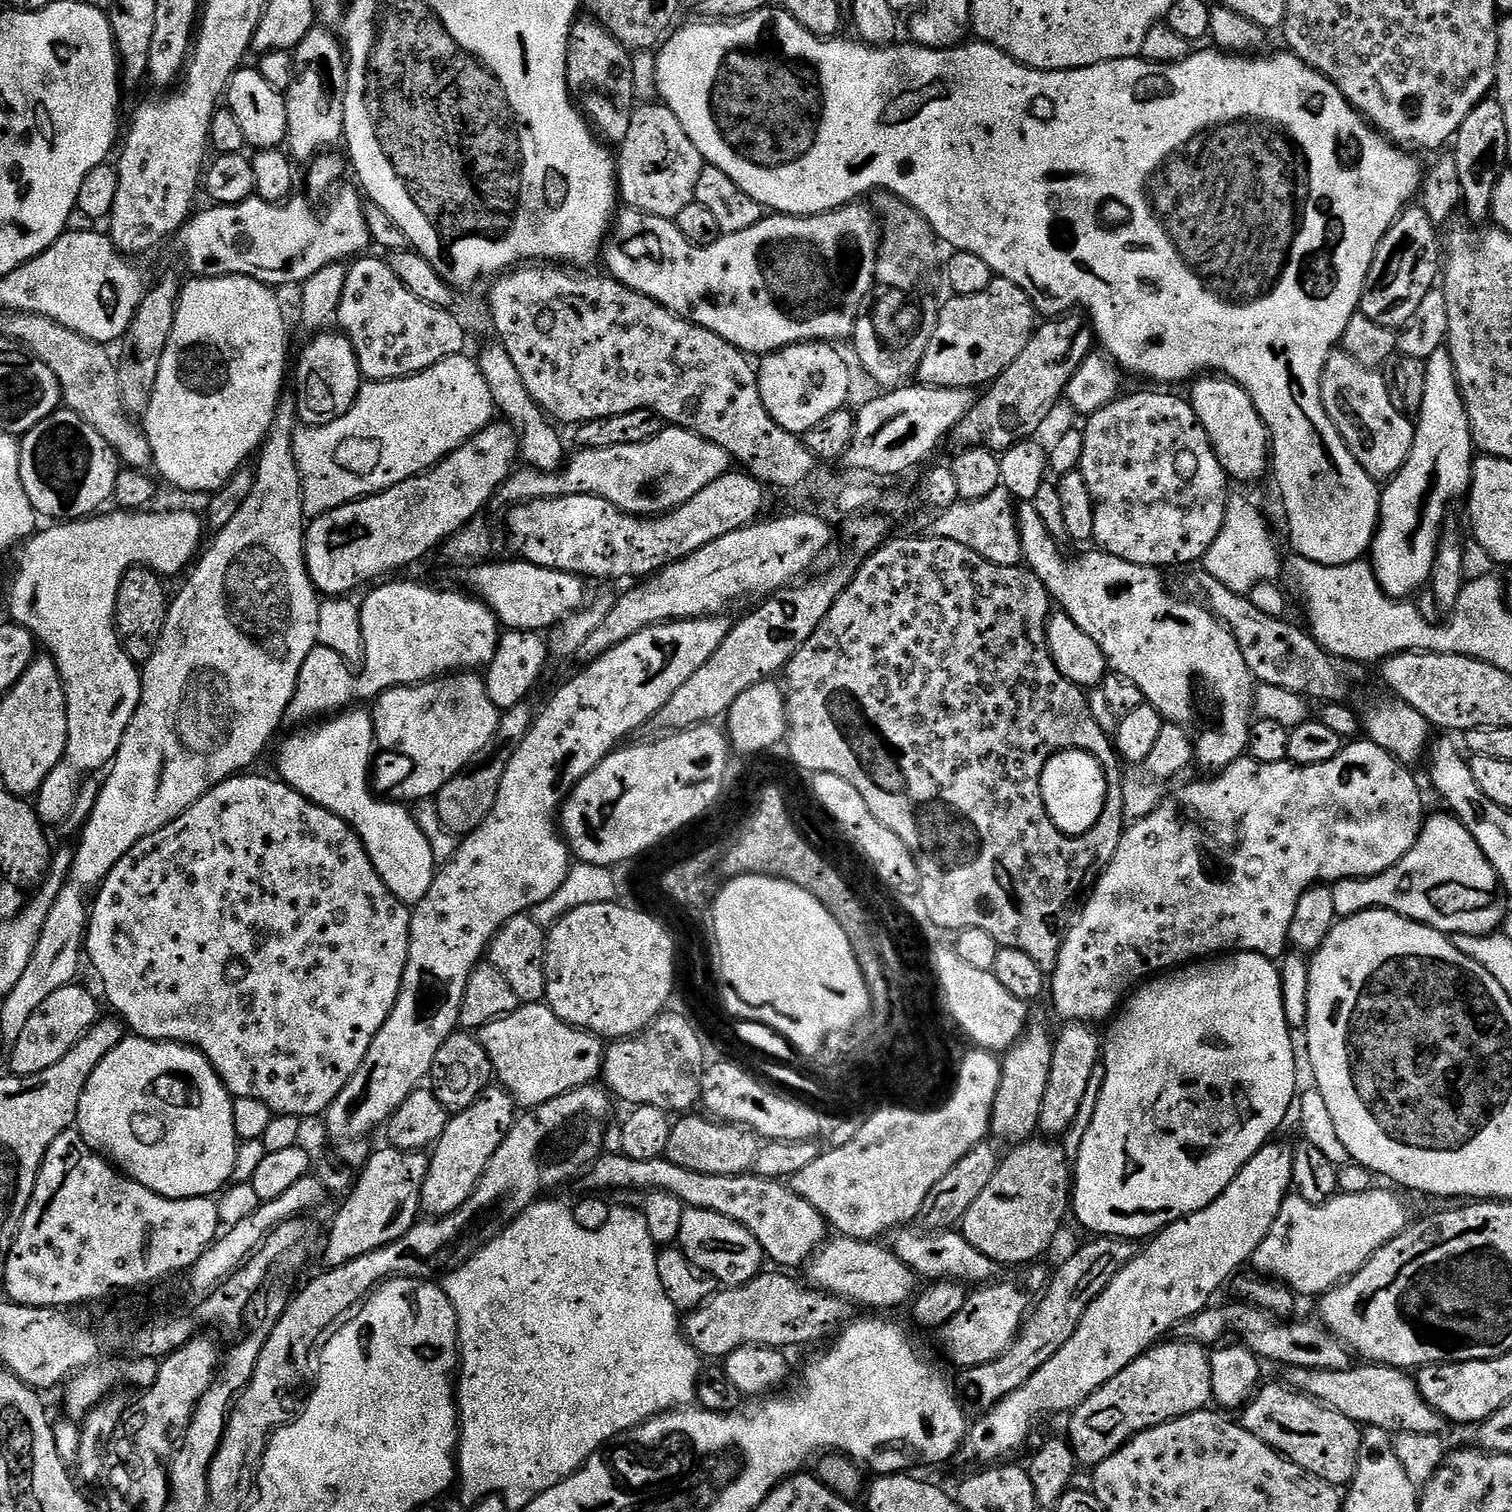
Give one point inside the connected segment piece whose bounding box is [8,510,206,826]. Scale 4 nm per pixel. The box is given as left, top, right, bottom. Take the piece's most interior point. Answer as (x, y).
(64, 589)

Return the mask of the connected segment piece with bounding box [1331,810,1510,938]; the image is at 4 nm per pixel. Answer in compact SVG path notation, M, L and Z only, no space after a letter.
M1444 810L1437 816L1429 815L1425 819L1424 829L1418 834L1412 849L1390 870L1377 876L1366 876L1362 880L1337 880L1331 885L1331 889L1334 894L1334 914L1337 918L1369 912L1372 908L1387 908L1389 912L1397 912L1408 920L1416 920L1419 924L1425 924L1456 938L1463 938L1466 934L1487 936L1495 933L1503 925L1504 916L1510 910L1509 901L1500 887L1494 866L1490 866L1478 842L1470 838L1470 830L1466 830L1462 822L1458 822L1455 816Z

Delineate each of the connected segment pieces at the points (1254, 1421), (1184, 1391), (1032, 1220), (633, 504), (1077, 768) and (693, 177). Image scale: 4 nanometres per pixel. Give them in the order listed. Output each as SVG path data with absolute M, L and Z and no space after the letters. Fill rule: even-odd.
M1265 1383L1244 1405L1242 1409L1244 1428L1250 1430L1250 1434L1254 1434L1262 1443L1270 1445L1275 1452L1285 1456L1290 1462L1302 1466L1302 1470L1337 1486L1351 1484L1356 1477L1356 1467L1360 1458L1361 1425L1346 1418L1346 1414L1338 1414L1338 1410L1328 1408L1325 1404L1319 1404L1312 1396L1297 1392L1287 1383L1267 1384Z
M1170 1341L1153 1345L1073 1409L1067 1435L1079 1465L1095 1468L1138 1433L1201 1412L1213 1401L1212 1364L1207 1349L1192 1341Z
M1029 1138L1017 1143L1016 1148L1008 1157L999 1161L997 1172L994 1174L982 1194L974 1198L974 1206L966 1210L962 1221L962 1231L966 1242L974 1246L986 1258L996 1264L1020 1264L1028 1266L1036 1260L1056 1240L1060 1227L1064 1224L1064 1215L1070 1212L1070 1193L1074 1183L1073 1173L1070 1171L1070 1159L1064 1152L1063 1143L1052 1138Z
M668 426L647 444L606 446L602 450L580 448L573 456L571 453L566 467L557 471L553 476L541 472L539 468L521 467L519 470L513 471L507 482L500 487L498 496L499 499L505 500L505 505L511 506L527 504L529 500L545 500L548 496L553 495L554 489L562 496L591 492L605 496L611 504L617 504L624 512L648 518L659 513L661 508L659 502L656 501L655 494L652 493L651 486L644 480L665 471L666 479L676 480L672 484L673 501L671 503L679 506L686 503L694 494L698 494L698 490L702 490L702 486L710 486L710 482L714 482L719 476L726 474L733 464L732 456L726 454L726 450L722 450L722 446L714 446L714 442L693 432L688 432L685 428ZM643 456L648 456L649 461L642 461L637 468L624 468L624 464L636 464ZM639 476L644 480L636 481ZM552 484L556 488L552 488Z
M1068 749L1056 752L1047 760L1042 772L1042 798L1047 813L1060 832L1068 836L1081 836L1092 829L1101 817L1107 797L1108 779L1105 771L1089 752Z
M662 102L655 103L637 105L632 111L626 138L618 146L616 154L617 187L621 201L627 207L673 221L683 207L695 201L698 177L704 169L705 162L674 112Z

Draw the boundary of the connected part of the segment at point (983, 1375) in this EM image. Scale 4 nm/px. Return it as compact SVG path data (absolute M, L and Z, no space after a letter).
M1092 1238L1089 1244L1082 1245L1057 1272L1053 1271L1050 1283L1043 1293L1043 1295L1045 1294L1044 1301L1041 1304L1039 1301L1034 1310L1029 1311L1028 1319L1024 1321L1024 1327L1020 1329L1020 1334L1012 1345L994 1362L986 1362L986 1366L965 1368L959 1373L958 1388L963 1399L965 1401L967 1401L966 1399L976 1400L979 1396L985 1396L989 1405L996 1404L1006 1394L1022 1387L1039 1368L1046 1366L1046 1362L1050 1362L1050 1358L1054 1358L1054 1354L1058 1350L1062 1350L1062 1346L1066 1346L1066 1342L1070 1342L1074 1330L1078 1330L1078 1322L1082 1322L1082 1314L1086 1314L1086 1310L1090 1306L1090 1302L1094 1302L1094 1298L1098 1298L1098 1294L1102 1294L1102 1290L1106 1290L1106 1286L1114 1278L1114 1274L1118 1274L1118 1270L1125 1268L1136 1257L1138 1248L1137 1245L1132 1244L1135 1243L1128 1238Z

